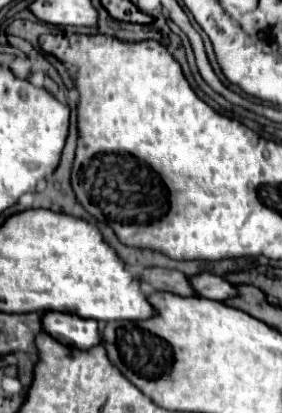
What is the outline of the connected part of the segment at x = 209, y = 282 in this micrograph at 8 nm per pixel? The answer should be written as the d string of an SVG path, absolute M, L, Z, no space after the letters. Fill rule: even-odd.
M198 273L190 277L190 283L194 285L194 293L204 299L214 301L226 301L226 297L234 297L234 285L230 285L224 277L214 273Z

